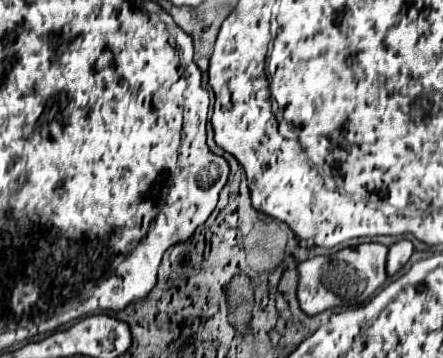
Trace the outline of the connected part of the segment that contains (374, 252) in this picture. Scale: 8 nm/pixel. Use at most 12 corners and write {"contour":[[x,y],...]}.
{"contour":[[388,247],[298,263],[306,315],[362,305],[386,283]]}

